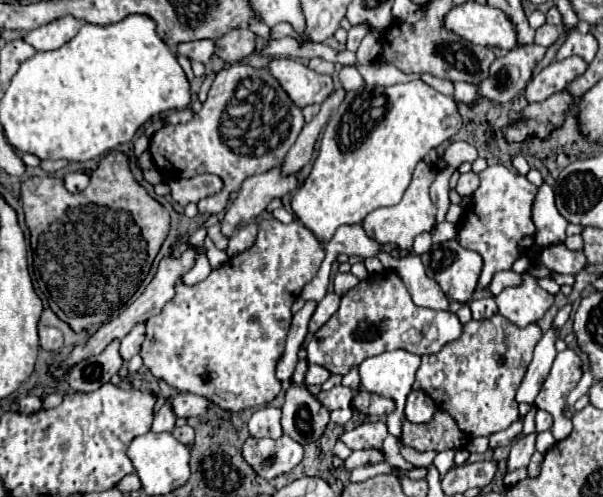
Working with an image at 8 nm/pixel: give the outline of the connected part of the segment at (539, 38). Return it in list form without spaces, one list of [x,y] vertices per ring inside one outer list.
[[[544,23],[542,27],[536,29],[536,39],[534,39],[534,43],[542,45],[542,47],[550,47],[550,45],[558,39],[558,35],[560,35],[560,31],[558,31],[556,25]]]

